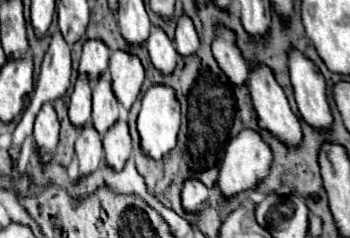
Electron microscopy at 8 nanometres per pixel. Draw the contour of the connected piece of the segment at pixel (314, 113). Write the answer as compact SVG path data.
M289 50L289 70L301 118L311 128L331 130L333 114L327 100L327 86L317 66L299 50Z

